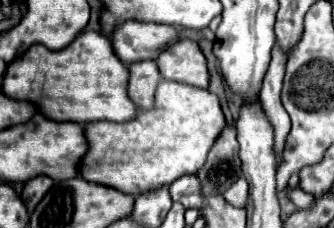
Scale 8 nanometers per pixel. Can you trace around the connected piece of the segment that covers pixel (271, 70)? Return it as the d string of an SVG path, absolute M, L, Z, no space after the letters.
M280 44L274 46L272 50L272 60L270 66L264 74L262 80L262 90L260 90L260 100L264 104L264 110L268 114L268 118L274 124L276 130L276 156L280 162L280 148L284 146L284 140L288 136L288 128L290 128L290 118L280 102L280 90L282 90L282 80L284 80L284 72L286 72L286 52L284 48L280 48Z

